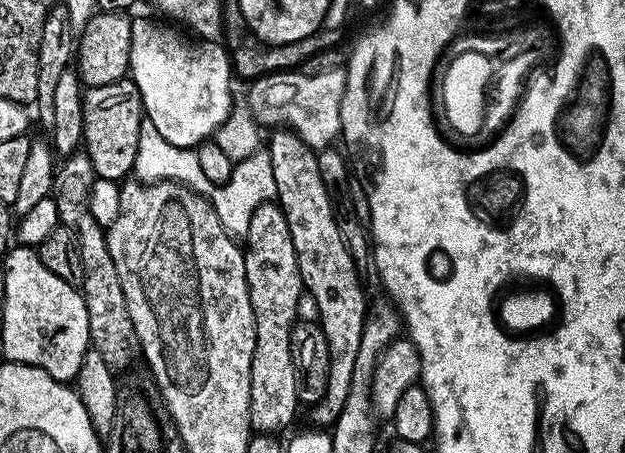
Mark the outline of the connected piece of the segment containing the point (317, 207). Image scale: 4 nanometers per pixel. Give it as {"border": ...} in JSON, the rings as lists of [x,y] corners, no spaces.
{"border":[[[274,129],[269,135],[272,177],[276,177],[276,202],[288,221],[302,274],[302,286],[306,293],[316,299],[320,326],[330,350],[326,393],[320,402],[309,408],[310,419],[314,422],[311,424],[326,429],[348,407],[348,393],[354,380],[352,369],[356,369],[360,337],[364,337],[364,325],[368,318],[368,298],[358,284],[360,269],[344,245],[344,237],[340,237],[338,219],[334,215],[335,204],[320,177],[318,151],[289,129]]]}

